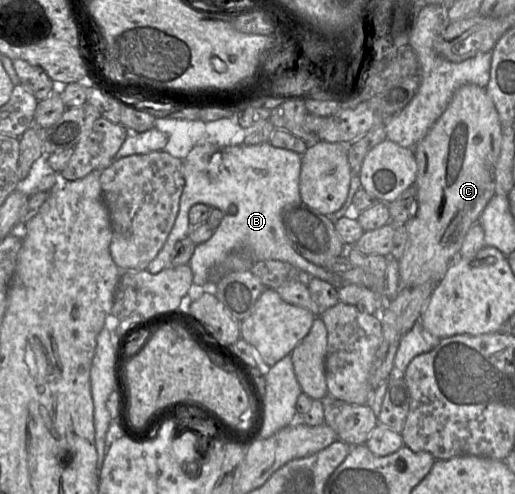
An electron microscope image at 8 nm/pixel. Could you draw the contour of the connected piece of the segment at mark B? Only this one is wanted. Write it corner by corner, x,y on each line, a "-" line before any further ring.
270,142
236,146
203,144
194,146
182,162
185,184
180,197
179,212
164,246
147,267
151,274
170,267
171,254
176,243
185,238
192,229
189,222
190,208
195,204
206,204
220,209
224,215
213,236
196,245
188,264
192,270
193,284
202,286
205,292
212,291
216,285
209,281
209,270
221,266
231,253
240,248
248,250
254,262
288,262
298,270
330,283
336,289
342,287
340,273
317,266
296,252
281,221
285,206
301,202
299,183
302,155
274,147

